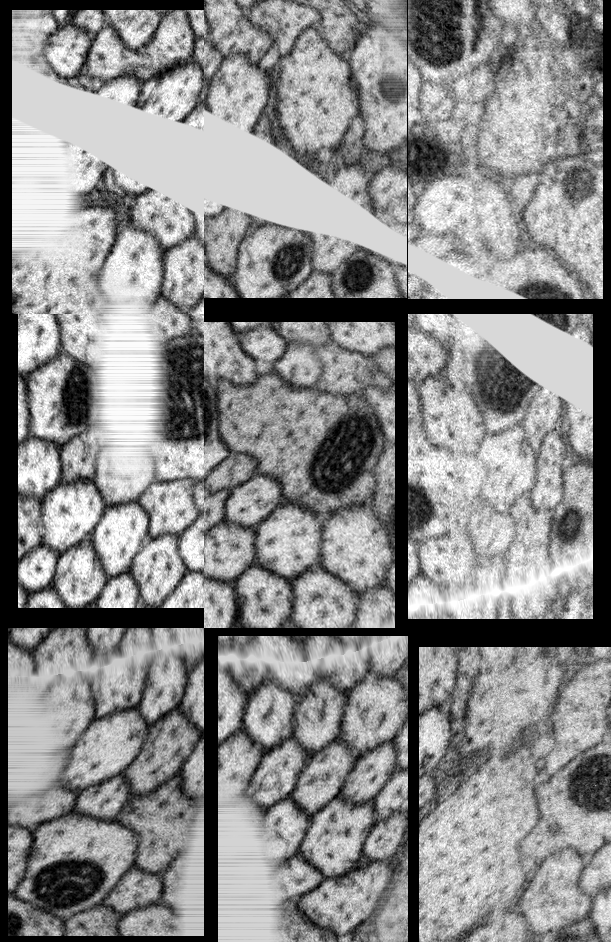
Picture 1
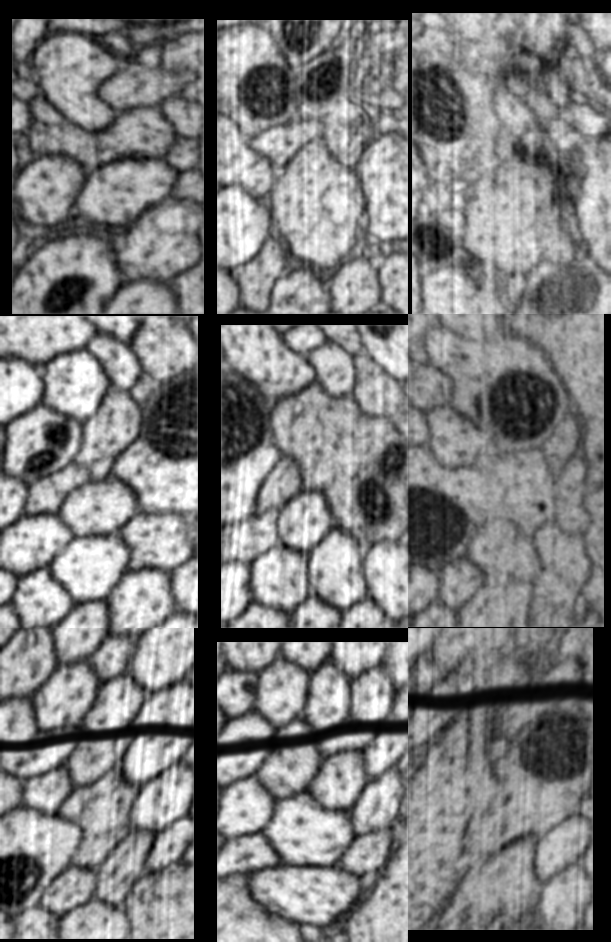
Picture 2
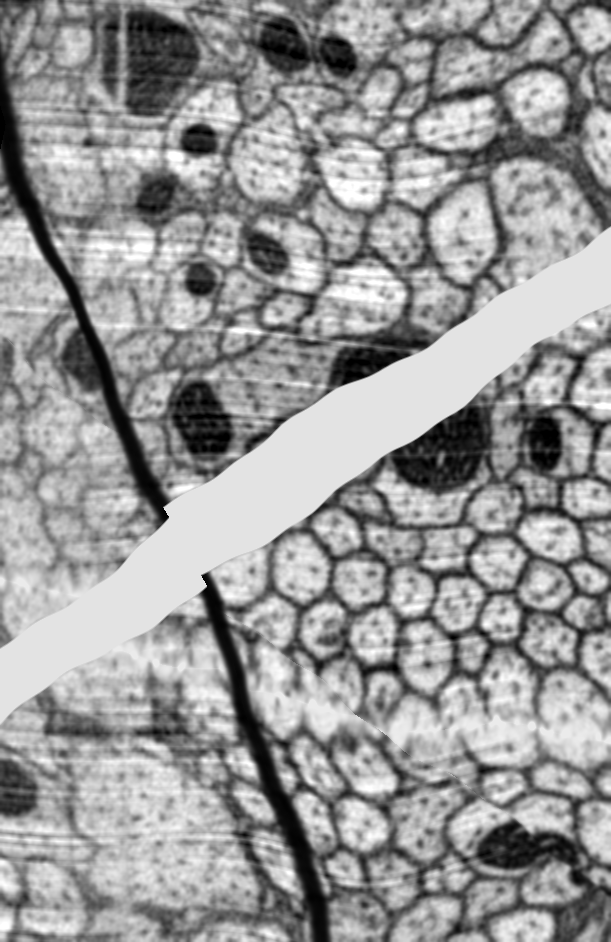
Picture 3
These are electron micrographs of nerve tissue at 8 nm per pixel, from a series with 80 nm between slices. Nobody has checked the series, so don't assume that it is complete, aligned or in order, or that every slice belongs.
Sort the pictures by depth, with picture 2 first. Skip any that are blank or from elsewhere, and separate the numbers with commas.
2, 1, 3

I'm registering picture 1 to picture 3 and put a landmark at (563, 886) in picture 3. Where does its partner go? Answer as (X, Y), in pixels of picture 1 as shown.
(28, 930)

